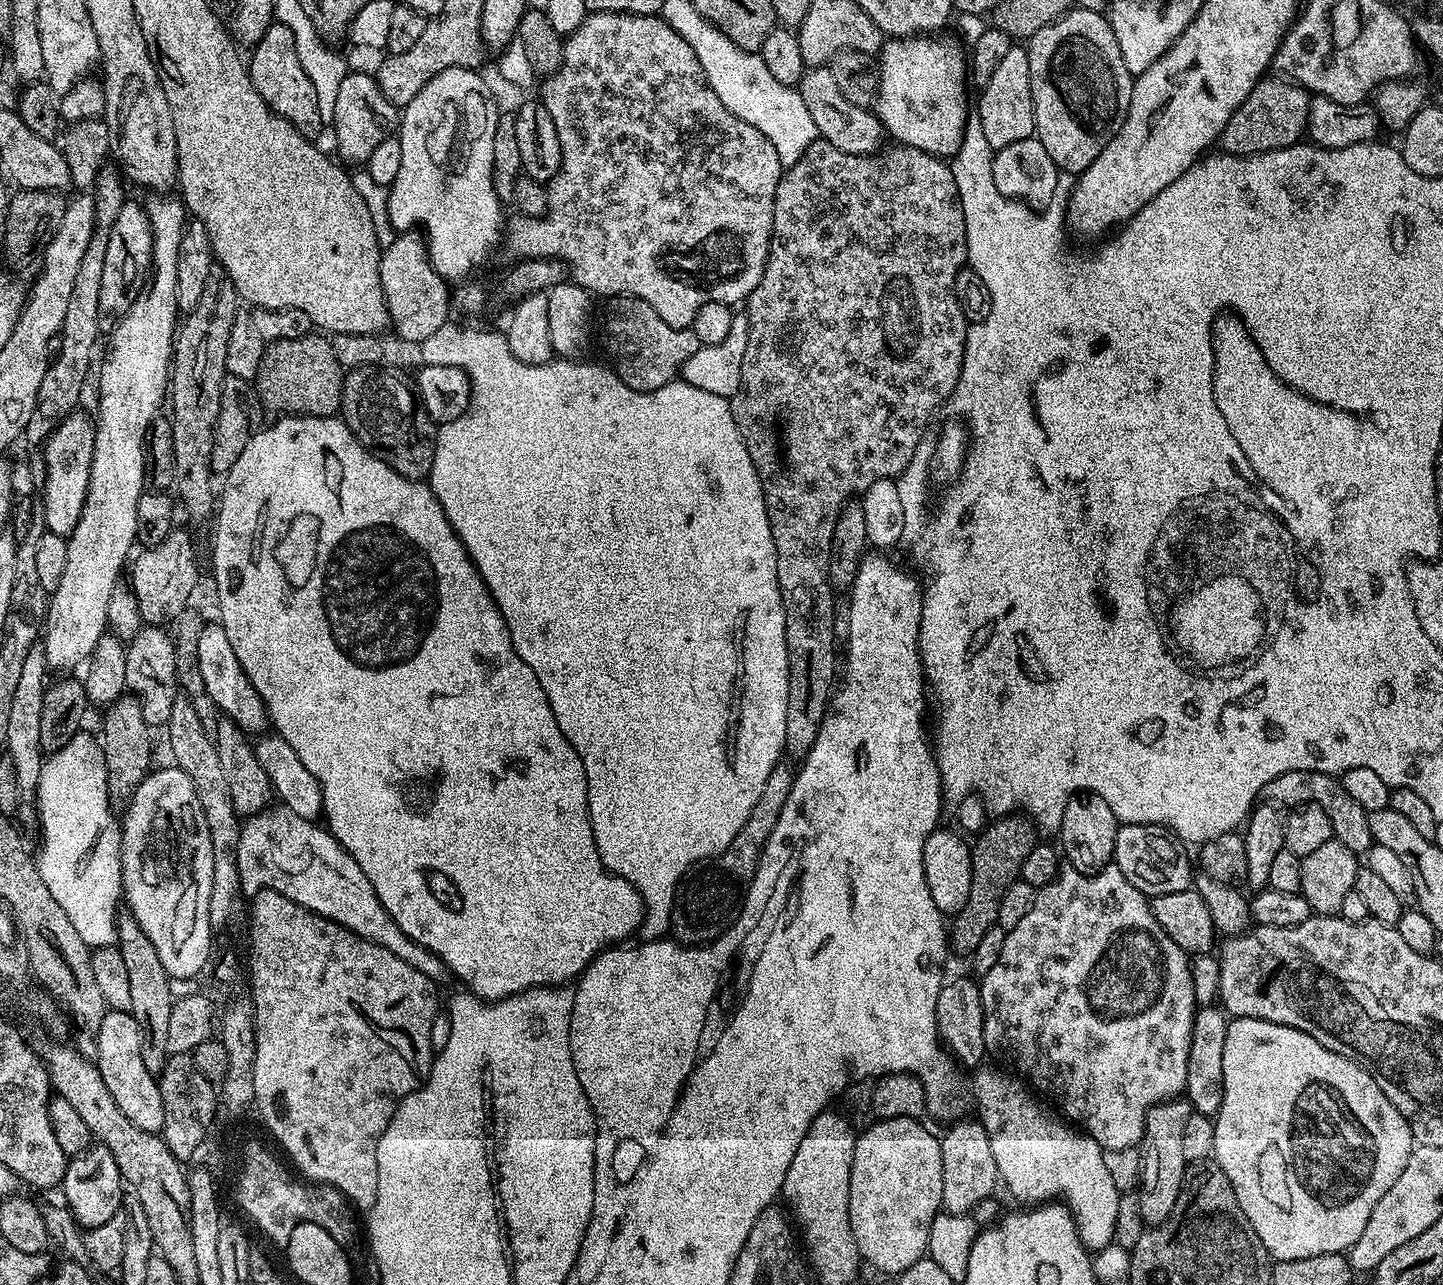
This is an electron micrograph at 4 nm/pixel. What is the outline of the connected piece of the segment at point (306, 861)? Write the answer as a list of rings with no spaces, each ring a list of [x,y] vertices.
[[[269,806],[264,811],[255,812],[252,816],[247,817],[240,825],[240,837],[238,838],[238,874],[240,875],[241,893],[251,898],[264,888],[272,888],[296,904],[302,904],[312,912],[334,921],[335,924],[341,924],[343,928],[350,929],[363,940],[374,941],[378,946],[390,950],[390,954],[402,958],[414,970],[426,974],[426,978],[440,982],[440,979],[446,976],[444,963],[430,950],[418,946],[418,942],[402,934],[398,922],[394,922],[394,918],[386,914],[386,906],[378,902],[378,894],[374,894],[374,886],[370,878],[362,874],[362,866],[354,862],[352,854],[332,837],[327,827],[320,825],[319,828],[318,825],[319,823],[306,818],[298,818],[298,814],[294,814],[283,806]]]

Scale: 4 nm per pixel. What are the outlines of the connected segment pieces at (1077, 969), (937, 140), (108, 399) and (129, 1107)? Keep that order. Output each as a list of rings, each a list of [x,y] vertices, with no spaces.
[[[1114,862],[1095,874],[1079,872],[1071,866],[1061,867],[1056,879],[1037,891],[1030,910],[1026,911],[1022,920],[1007,931],[1002,954],[990,971],[982,976],[979,987],[987,1055],[992,1058],[997,1056],[1002,1063],[1009,1064],[1004,1066],[1027,1081],[1037,1093],[1045,1092],[1050,1099],[1056,1100],[1055,1107],[1073,1125],[1093,1136],[1101,1148],[1117,1152],[1123,1148],[1137,1147],[1144,1139],[1144,1123],[1152,1107],[1164,1100],[1177,1099],[1184,1092],[1186,1070],[1192,1053],[1192,1029],[1196,1026],[1198,1011],[1190,956],[1181,950],[1174,938],[1170,938],[1170,934],[1166,934],[1166,930],[1162,930],[1162,926],[1158,926],[1149,897],[1130,886]]]
[[[944,35],[892,38],[883,45],[878,53],[874,111],[885,133],[896,139],[893,141],[932,156],[951,158],[960,148],[964,125],[970,119],[970,64],[965,49],[960,49],[961,41]]]
[[[152,194],[149,200],[146,200],[146,211],[148,213],[148,221],[150,222],[150,230],[152,231],[152,267],[144,281],[144,285],[140,288],[139,294],[134,298],[134,302],[130,306],[130,310],[126,310],[126,314],[121,320],[116,321],[116,327],[111,329],[108,340],[108,353],[104,356],[104,365],[100,368],[100,413],[95,413],[94,423],[96,426],[96,437],[94,438],[94,458],[90,462],[90,482],[86,490],[86,502],[82,506],[82,518],[78,518],[78,526],[74,526],[71,536],[67,537],[68,545],[66,546],[66,571],[62,573],[62,582],[58,582],[58,586],[50,593],[50,603],[48,606],[48,615],[46,617],[46,631],[42,636],[42,647],[44,649],[44,663],[48,665],[49,669],[56,670],[56,668],[68,668],[64,670],[72,670],[75,664],[83,665],[91,656],[94,646],[98,646],[98,638],[102,638],[106,634],[108,628],[108,607],[110,606],[110,594],[114,594],[114,586],[121,583],[122,576],[120,571],[125,571],[126,565],[129,563],[130,555],[128,551],[131,550],[132,544],[137,543],[136,527],[138,526],[138,498],[146,490],[146,441],[148,433],[152,427],[152,421],[156,419],[158,413],[161,411],[160,403],[165,403],[166,393],[170,388],[170,369],[172,366],[172,349],[176,333],[178,331],[178,309],[176,306],[176,287],[178,286],[178,246],[181,245],[181,236],[186,227],[186,209],[183,199],[177,198],[172,194]]]
[[[108,1011],[94,1034],[94,1040],[96,1069],[102,1074],[102,1082],[106,1082],[106,1090],[110,1090],[114,1102],[118,1102],[118,1110],[122,1110],[122,1114],[126,1114],[126,1118],[130,1118],[138,1130],[163,1133],[166,1110],[160,1093],[160,1082],[150,1070],[146,1070],[146,1062],[142,1062],[142,1030],[131,1011]]]

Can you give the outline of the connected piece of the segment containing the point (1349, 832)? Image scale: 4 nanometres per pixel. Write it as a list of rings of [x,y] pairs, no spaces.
[[[1290,770],[1290,774],[1278,774],[1274,782],[1266,782],[1262,796],[1265,801],[1279,804],[1285,810],[1303,804],[1322,806],[1326,810],[1326,818],[1330,818],[1333,837],[1340,840],[1342,846],[1346,846],[1351,852],[1364,854],[1373,845],[1368,812],[1362,810],[1362,806],[1358,806],[1358,802],[1354,802],[1350,794],[1346,794],[1346,790],[1335,775],[1314,770]]]

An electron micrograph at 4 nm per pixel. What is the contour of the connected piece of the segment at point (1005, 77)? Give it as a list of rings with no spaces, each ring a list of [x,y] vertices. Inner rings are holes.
[[[1014,46],[1006,50],[1002,63],[994,69],[990,82],[979,89],[980,105],[974,112],[982,126],[982,134],[989,148],[997,150],[1010,146],[1012,142],[1030,139],[1036,131],[1034,122],[1034,102],[1030,94],[1030,58],[1024,46]]]

